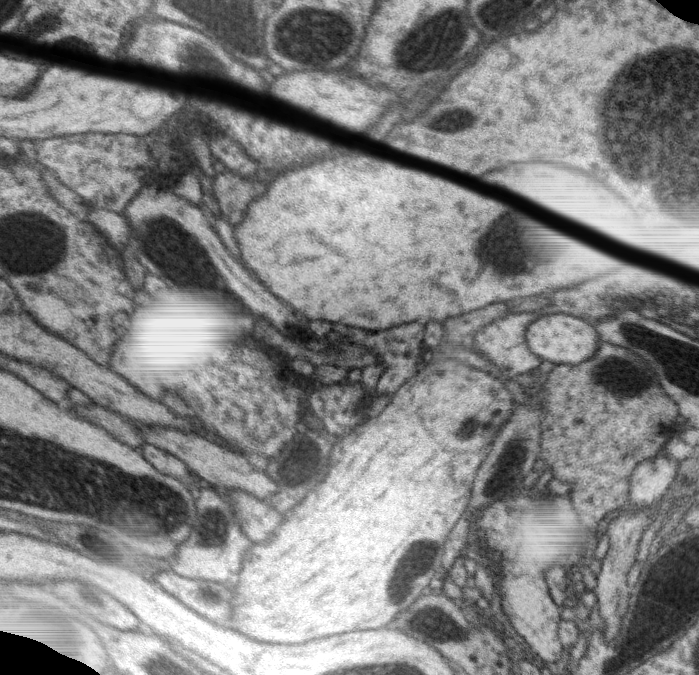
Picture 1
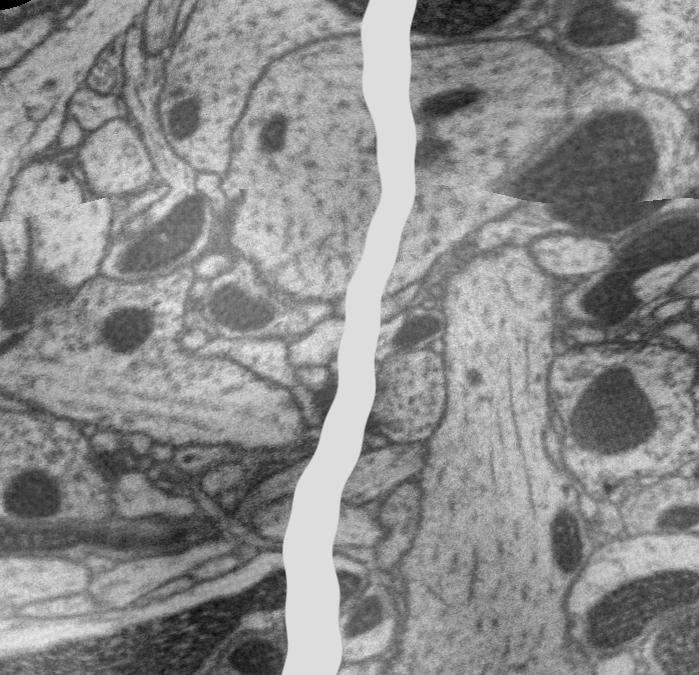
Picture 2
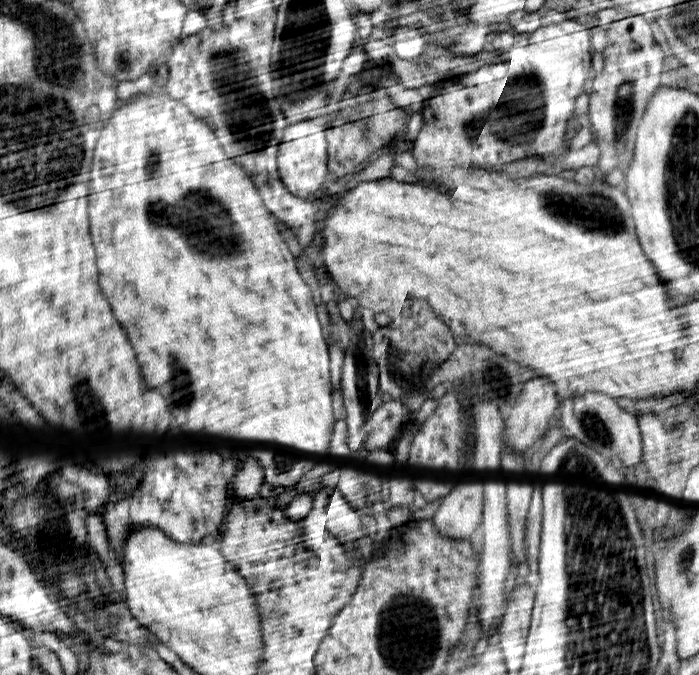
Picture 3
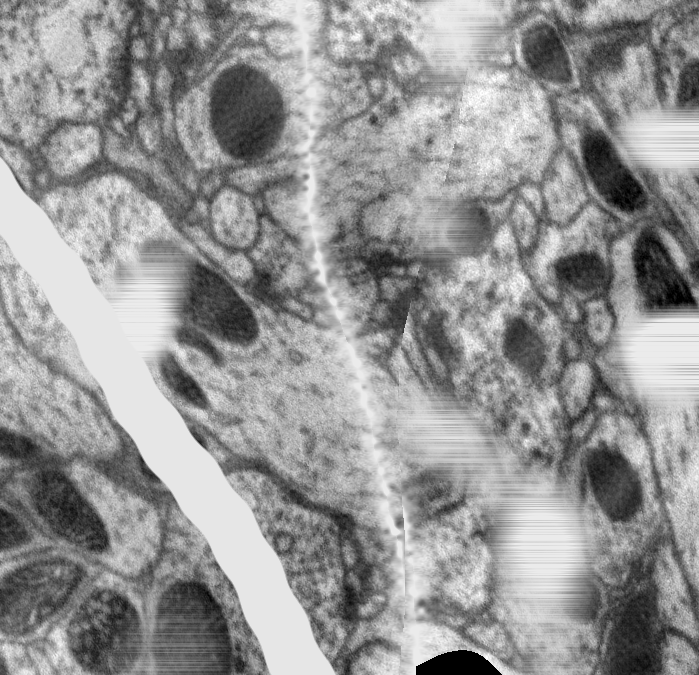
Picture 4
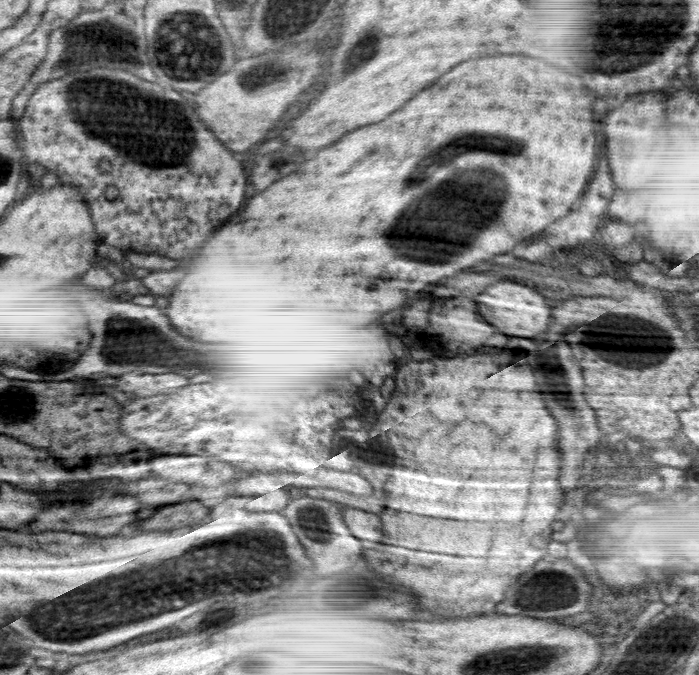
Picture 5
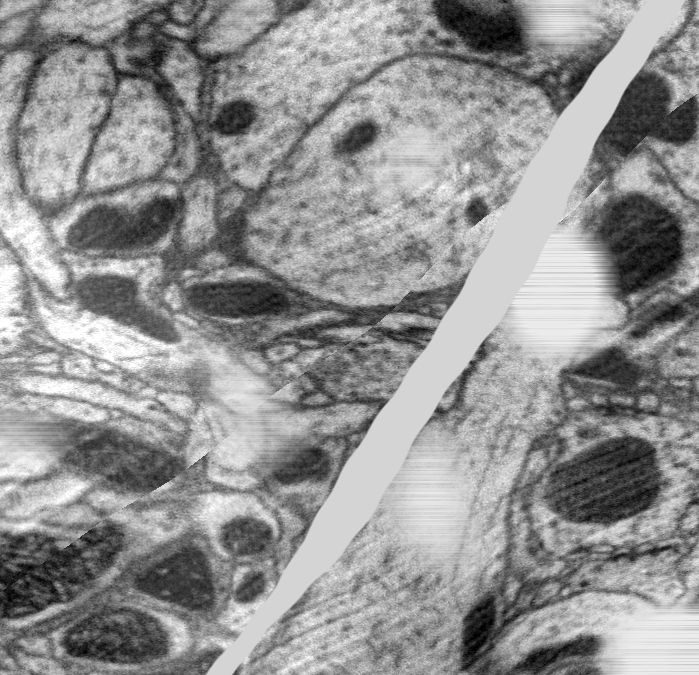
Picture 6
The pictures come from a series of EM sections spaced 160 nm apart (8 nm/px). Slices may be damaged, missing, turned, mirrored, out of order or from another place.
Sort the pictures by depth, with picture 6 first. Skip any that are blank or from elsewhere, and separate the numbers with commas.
6, 2, 3, 1, 5, 4

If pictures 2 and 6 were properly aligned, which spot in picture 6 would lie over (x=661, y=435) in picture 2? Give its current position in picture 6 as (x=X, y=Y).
(x=654, y=515)

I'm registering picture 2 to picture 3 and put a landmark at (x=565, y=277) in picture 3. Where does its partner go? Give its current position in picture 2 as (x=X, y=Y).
(x=511, y=518)

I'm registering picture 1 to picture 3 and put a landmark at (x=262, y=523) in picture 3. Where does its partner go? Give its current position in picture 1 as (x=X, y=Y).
(x=197, y=161)

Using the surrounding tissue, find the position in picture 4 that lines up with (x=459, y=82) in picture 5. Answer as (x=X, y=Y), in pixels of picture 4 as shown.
(x=52, y=355)

